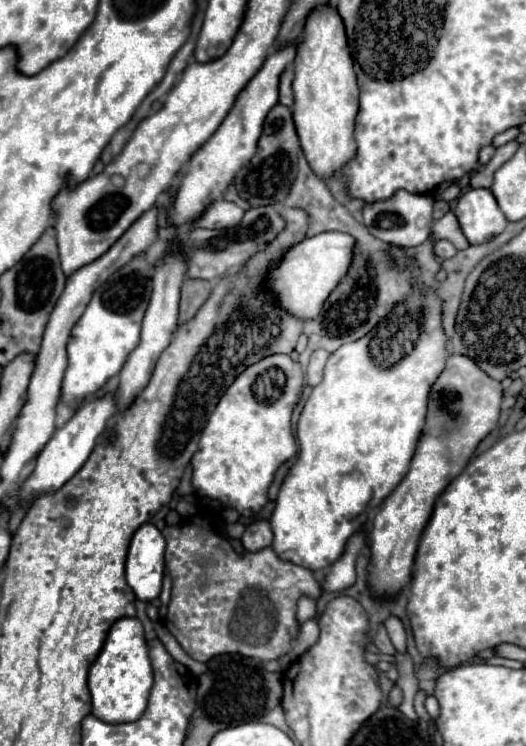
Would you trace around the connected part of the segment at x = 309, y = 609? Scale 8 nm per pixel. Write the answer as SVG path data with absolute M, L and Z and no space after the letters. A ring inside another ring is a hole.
M301 598L301 600L299 600L299 610L297 610L299 622L305 622L307 618L313 618L315 614L317 614L317 610L315 610L315 600Z

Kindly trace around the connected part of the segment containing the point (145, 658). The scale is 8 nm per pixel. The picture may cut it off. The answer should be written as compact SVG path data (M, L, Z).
M119 618L111 626L99 656L91 664L87 686L93 702L93 716L97 716L99 720L121 724L141 718L153 688L153 668L143 634L143 624L139 618Z

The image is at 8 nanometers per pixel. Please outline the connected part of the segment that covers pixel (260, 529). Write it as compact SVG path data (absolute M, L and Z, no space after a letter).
M259 520L259 522L253 522L247 526L243 538L243 548L249 550L249 552L257 552L257 550L263 550L263 548L269 548L271 542L273 542L273 530L271 530L271 524L267 520Z

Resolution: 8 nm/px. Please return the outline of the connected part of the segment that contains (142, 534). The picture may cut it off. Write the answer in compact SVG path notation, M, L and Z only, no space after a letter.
M143 524L129 546L125 576L139 600L151 602L161 594L165 574L165 538L153 524Z

